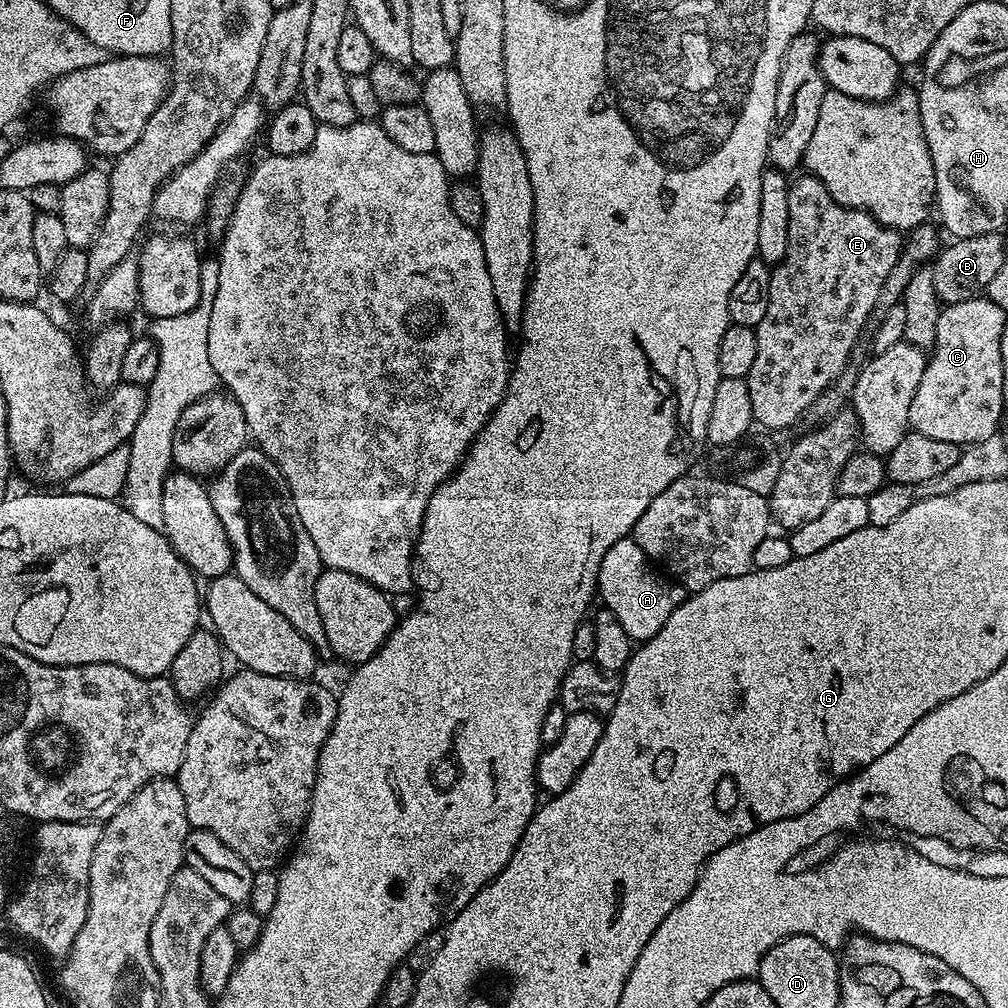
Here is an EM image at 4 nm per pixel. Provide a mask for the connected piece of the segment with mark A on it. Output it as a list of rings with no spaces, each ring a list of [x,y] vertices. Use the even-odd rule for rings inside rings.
[[[631,538],[614,542],[614,546],[610,546],[610,550],[606,550],[606,558],[602,558],[598,570],[596,587],[599,599],[604,599],[603,607],[612,612],[614,618],[618,618],[618,622],[622,622],[622,630],[626,630],[626,634],[633,642],[643,642],[654,638],[654,634],[658,634],[658,630],[662,630],[662,626],[666,626],[666,618],[670,618],[670,614],[674,614],[674,610],[678,610],[678,606],[686,599],[686,590],[683,586],[657,571],[642,550],[642,546],[638,546],[638,542]]]

